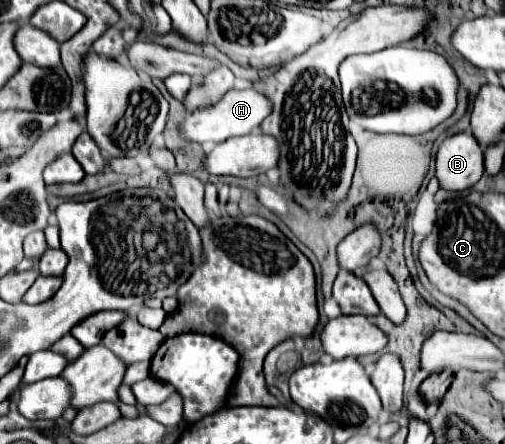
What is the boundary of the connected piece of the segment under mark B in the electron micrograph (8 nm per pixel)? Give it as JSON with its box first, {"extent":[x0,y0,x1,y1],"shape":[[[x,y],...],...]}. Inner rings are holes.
{"extent":[436,131,484,189],"shape":[[[468,131],[444,139],[436,153],[436,177],[442,189],[470,189],[484,173],[482,147]]]}

